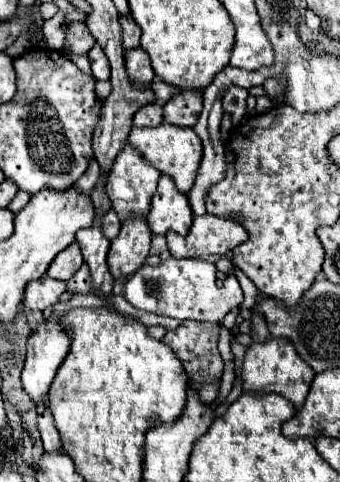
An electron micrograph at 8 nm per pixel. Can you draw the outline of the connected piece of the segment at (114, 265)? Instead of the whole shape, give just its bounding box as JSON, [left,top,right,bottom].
[107,219,151,279]

